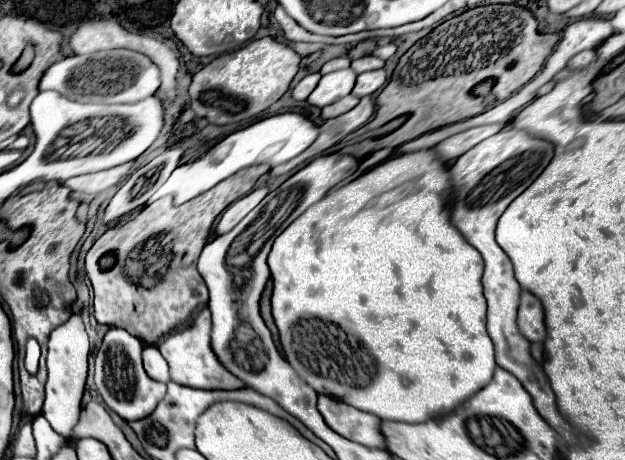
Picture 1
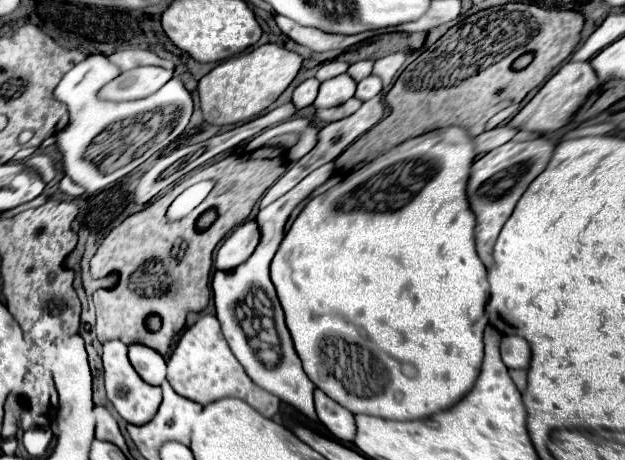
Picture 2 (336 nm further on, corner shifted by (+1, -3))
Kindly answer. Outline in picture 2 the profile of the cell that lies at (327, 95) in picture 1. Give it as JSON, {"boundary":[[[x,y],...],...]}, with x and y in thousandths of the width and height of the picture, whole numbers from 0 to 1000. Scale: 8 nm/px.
{"boundary":[[[542,161],[539,170],[520,174],[510,191],[510,209],[504,217],[504,235],[533,235],[542,230],[549,222],[555,222],[558,213],[565,213],[568,204],[568,174],[558,161]]]}

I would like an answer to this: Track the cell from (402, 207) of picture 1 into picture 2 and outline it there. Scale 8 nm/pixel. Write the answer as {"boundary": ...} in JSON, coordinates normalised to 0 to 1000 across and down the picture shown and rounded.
{"boundary":[[[738,274],[699,278],[699,283],[680,287],[667,300],[658,300],[651,309],[629,317],[616,335],[603,339],[600,348],[587,352],[574,370],[552,383],[539,404],[526,409],[520,422],[494,435],[491,448],[475,470],[475,478],[469,483],[466,500],[456,509],[434,570],[434,609],[443,626],[443,639],[456,678],[459,713],[469,730],[475,765],[478,765],[478,739],[510,739],[517,722],[542,722],[542,730],[571,739],[571,748],[600,761],[600,774],[613,783],[613,796],[619,800],[619,813],[622,813],[619,843],[613,843],[613,852],[606,852],[600,870],[587,870],[587,878],[581,878],[581,900],[597,900],[597,904],[610,904],[622,913],[683,909],[686,900],[715,891],[725,878],[731,878],[757,843],[770,809],[773,717],[779,709],[776,661],[782,652],[782,613],[779,613],[779,587],[760,543],[760,465],[754,461],[754,448],[747,435],[747,391],[750,391],[750,374],[754,374],[754,357],[760,352],[760,339],[763,330],[760,330],[757,304],[747,296],[747,283]]]}

